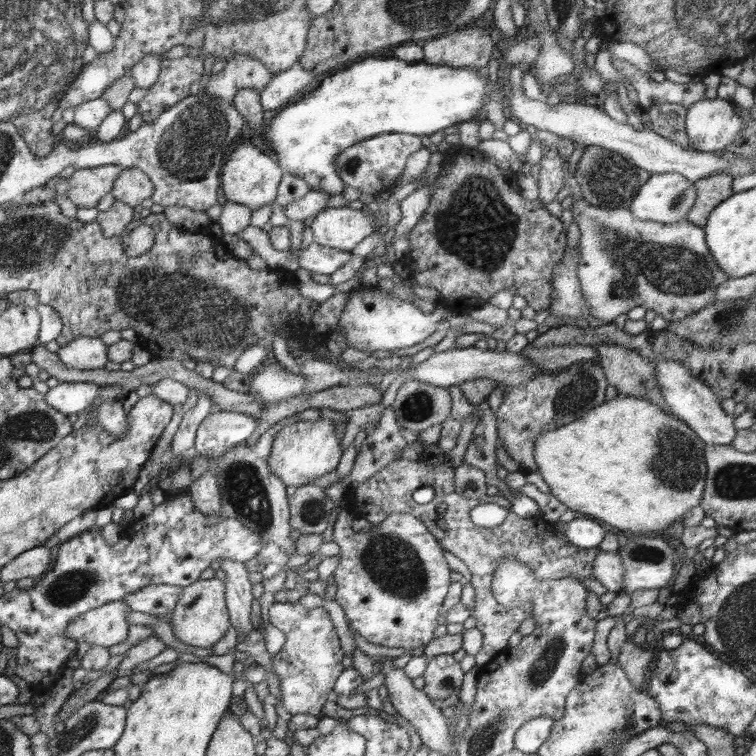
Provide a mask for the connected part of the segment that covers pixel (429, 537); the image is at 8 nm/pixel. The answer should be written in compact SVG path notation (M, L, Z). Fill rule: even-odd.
M342 508L334 526L333 541L340 546L340 563L333 572L334 600L342 606L350 626L372 644L406 651L428 646L432 638L438 638L438 626L442 626L447 613L445 601L454 583L454 566L450 566L450 558L446 558L445 547L412 514L390 514L381 524L362 532L354 532L353 519L352 514Z

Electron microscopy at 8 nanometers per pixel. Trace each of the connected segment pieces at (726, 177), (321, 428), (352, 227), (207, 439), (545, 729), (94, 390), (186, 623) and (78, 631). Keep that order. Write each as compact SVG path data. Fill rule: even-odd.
M718 172L697 180L698 206L694 206L694 210L690 209L690 218L686 220L704 228L708 224L709 214L735 193L732 191L733 177L733 175Z
M326 418L316 421L296 420L276 433L269 465L271 472L276 474L283 484L298 488L336 470L342 456L342 435L338 435L334 421Z
M328 207L320 211L310 228L316 243L346 252L351 252L374 232L370 218L362 209L351 207Z
M213 409L198 426L192 454L216 459L245 443L258 428L258 419L242 413Z
M548 715L526 722L517 731L514 748L526 754L538 752L538 749L546 743L550 734L553 733L554 723L554 719Z
M59 382L48 389L46 398L49 405L62 414L78 414L89 409L102 387L93 382Z
M217 577L200 580L183 588L181 599L172 610L169 624L180 642L198 648L213 648L214 644L226 634L231 618L228 618L227 603L224 602L224 582Z
M115 601L110 602L100 608L89 610L88 613L74 618L73 622L70 622L68 628L66 628L66 635L76 639L76 642L89 642L91 646L114 646L114 644L120 644L125 641L128 636L128 620L126 614L130 612L130 607L126 602Z

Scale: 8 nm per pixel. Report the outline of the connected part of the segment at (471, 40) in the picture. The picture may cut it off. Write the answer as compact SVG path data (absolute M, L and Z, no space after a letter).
M470 26L465 30L456 31L452 35L431 39L430 42L421 44L424 48L423 61L431 65L446 65L454 68L478 67L482 70L482 68L487 67L488 62L494 56L495 43L495 40L487 31Z

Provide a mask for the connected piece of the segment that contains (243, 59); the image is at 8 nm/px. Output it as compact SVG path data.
M242 54L226 61L224 70L210 76L202 91L222 101L233 102L242 89L262 92L274 76L275 73L264 62Z

